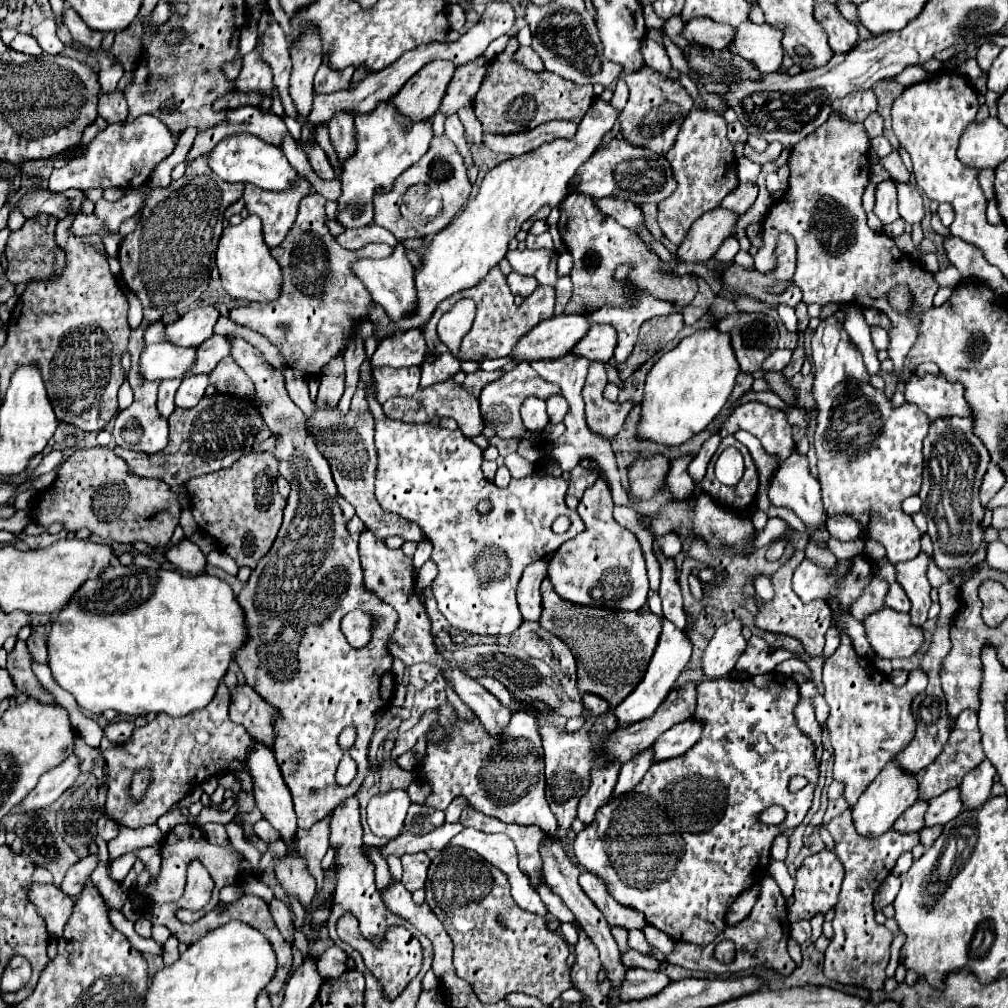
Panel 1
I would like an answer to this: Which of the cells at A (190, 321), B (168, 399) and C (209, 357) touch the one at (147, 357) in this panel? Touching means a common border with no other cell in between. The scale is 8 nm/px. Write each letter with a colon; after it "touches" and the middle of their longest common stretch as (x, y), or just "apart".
A: touches (180, 345)
B: touches (171, 378)
C: touches (196, 359)

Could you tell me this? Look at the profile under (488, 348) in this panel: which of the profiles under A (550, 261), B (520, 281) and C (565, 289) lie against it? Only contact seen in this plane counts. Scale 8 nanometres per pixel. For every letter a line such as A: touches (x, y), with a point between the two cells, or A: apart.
A: touches (545, 285)
B: touches (508, 285)
C: touches (555, 300)

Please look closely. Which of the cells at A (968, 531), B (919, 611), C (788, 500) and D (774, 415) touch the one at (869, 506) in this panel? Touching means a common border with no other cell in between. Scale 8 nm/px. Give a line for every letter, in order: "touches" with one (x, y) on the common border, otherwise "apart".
A: touches (923, 458)
B: touches (908, 559)
C: touches (821, 494)
D: apart

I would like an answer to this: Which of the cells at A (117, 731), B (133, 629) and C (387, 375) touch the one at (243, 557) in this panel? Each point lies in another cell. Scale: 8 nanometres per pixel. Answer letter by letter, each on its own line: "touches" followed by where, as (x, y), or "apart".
A: apart
B: apart
C: apart

